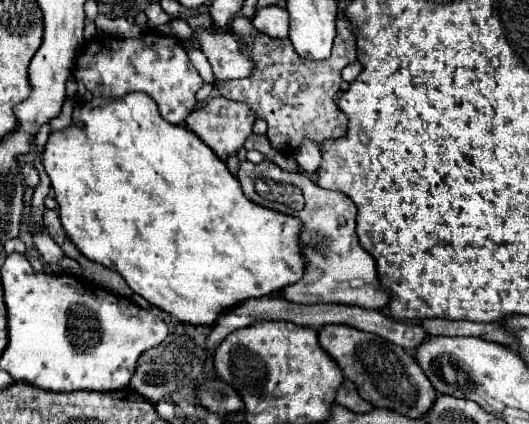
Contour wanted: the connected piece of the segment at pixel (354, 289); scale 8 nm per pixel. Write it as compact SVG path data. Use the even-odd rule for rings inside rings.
M243 160L239 164L239 172L237 172L237 180L241 182L241 188L245 192L245 196L249 200L253 200L255 204L267 206L267 208L279 208L277 204L261 198L255 192L255 180L263 176L263 178L271 178L275 182L287 182L293 186L299 186L303 190L303 196L307 196L305 208L299 212L293 212L293 216L299 216L305 224L303 236L301 236L301 244L303 244L303 256L307 260L307 272L303 276L303 280L299 280L297 284L287 286L287 290L283 290L283 296L289 302L295 304L347 304L347 306L359 306L359 308L367 308L367 310L383 310L391 300L391 294L387 288L383 288L383 284L379 282L377 276L377 268L375 268L375 260L371 254L367 254L355 234L355 216L357 216L357 208L355 204L339 194L339 192L331 192L331 190L323 190L319 188L307 174L303 172L285 172L281 170L277 164L263 160L259 164L253 164L249 160Z

